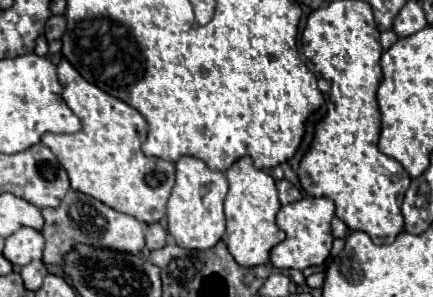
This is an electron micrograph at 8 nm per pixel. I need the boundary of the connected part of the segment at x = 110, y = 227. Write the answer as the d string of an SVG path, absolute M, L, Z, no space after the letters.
M68 191L64 201L58 207L42 209L42 217L46 221L44 225L46 247L42 257L46 265L60 265L64 253L68 253L76 243L86 243L92 247L108 247L108 249L118 249L128 253L140 253L144 249L144 225L138 219L114 211L102 201L78 191Z

